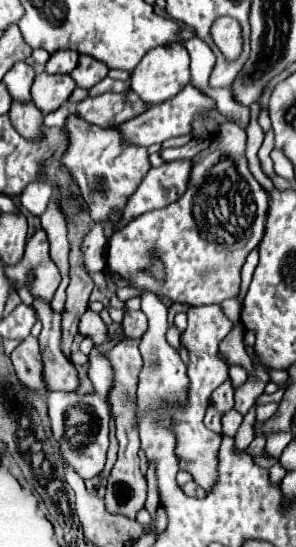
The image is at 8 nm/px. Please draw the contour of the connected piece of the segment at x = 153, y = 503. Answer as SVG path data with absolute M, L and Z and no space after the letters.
M150 464L146 473L146 479L148 484L148 492L147 492L147 499L145 502L145 508L151 515L152 521L155 521L156 511L159 506L159 496L158 496L158 489L157 489L157 482L156 482L156 475L155 475L155 464Z

